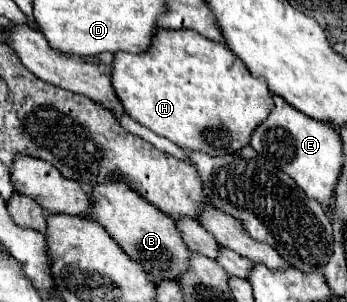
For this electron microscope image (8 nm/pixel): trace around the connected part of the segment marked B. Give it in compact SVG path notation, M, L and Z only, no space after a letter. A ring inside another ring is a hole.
M104 182L92 186L92 198L92 216L96 218L96 222L104 226L104 230L122 246L122 250L132 260L140 262L148 272L152 272L150 276L156 282L176 280L180 274L188 272L188 256L192 256L192 252L188 250L188 246L184 246L180 230L168 214L148 204L124 182Z

